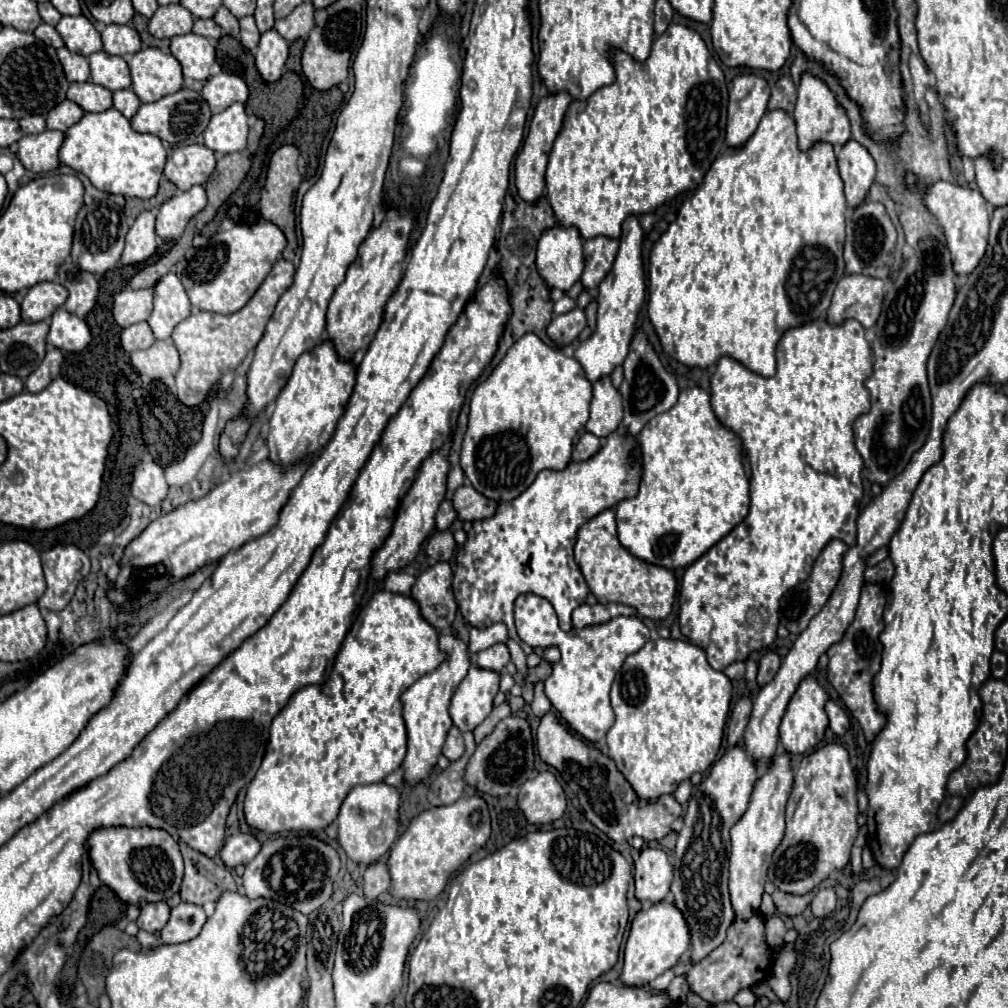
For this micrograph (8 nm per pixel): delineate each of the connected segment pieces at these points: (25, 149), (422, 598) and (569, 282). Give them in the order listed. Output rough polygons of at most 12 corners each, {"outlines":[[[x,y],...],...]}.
{"outlines":[[[62,131],[24,135],[18,157],[32,173],[54,171]],[[450,563],[426,569],[410,593],[422,615],[450,633],[458,613]],[[554,225],[538,239],[548,287],[568,291],[584,271],[582,235]]]}

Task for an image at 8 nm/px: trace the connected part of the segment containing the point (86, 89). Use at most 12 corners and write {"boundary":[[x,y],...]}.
{"boundary":[[92,81],[72,83],[68,99],[84,111],[112,107],[112,91]]}

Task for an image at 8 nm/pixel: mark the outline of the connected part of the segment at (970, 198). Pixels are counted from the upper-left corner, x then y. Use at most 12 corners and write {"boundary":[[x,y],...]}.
{"boundary":[[936,181],[922,203],[938,219],[956,275],[988,247],[986,199]]}

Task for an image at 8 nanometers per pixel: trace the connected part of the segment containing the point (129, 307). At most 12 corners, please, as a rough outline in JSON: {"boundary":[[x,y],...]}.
{"boundary":[[124,288],[114,297],[120,327],[146,321],[150,289]]}

